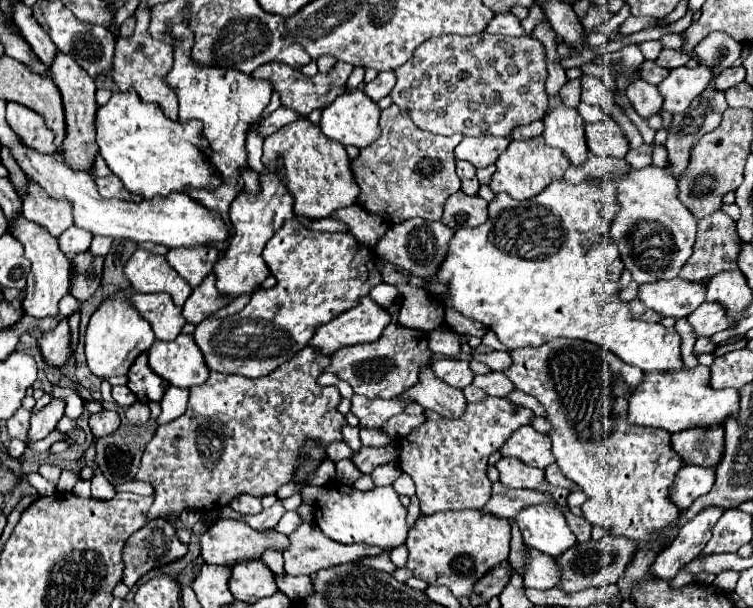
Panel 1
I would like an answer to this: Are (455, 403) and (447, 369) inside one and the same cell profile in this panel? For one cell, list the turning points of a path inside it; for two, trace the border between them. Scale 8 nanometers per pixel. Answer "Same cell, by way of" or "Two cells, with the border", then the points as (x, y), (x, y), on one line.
Two cells, with the border (430, 366), (432, 372), (441, 381), (447, 382), (449, 385), (451, 385), (452, 388), (462, 390)

